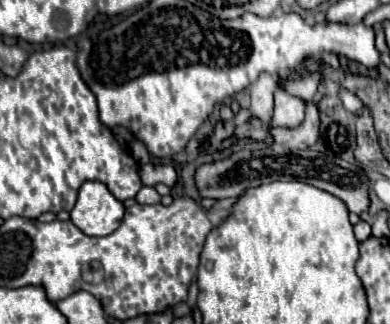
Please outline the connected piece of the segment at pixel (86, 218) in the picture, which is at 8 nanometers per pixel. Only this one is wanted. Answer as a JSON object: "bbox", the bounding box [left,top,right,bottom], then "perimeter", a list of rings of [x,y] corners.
{"bbox":[70,181,124,237],"perimeter":[[[84,181],[78,201],[70,211],[72,223],[86,235],[104,237],[118,229],[124,217],[124,205],[100,181]]]}

